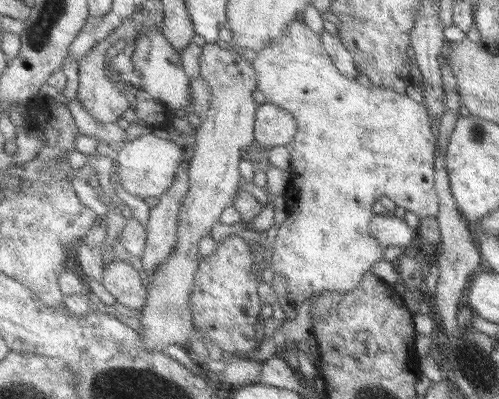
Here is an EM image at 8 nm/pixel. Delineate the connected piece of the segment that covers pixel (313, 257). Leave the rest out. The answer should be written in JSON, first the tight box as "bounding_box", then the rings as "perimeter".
{"bounding_box":[251,19,441,305],"perimeter":[[[302,19],[294,20],[285,30],[285,34],[278,36],[274,40],[270,40],[269,44],[258,50],[255,58],[251,61],[252,66],[257,70],[259,78],[259,89],[266,95],[267,102],[277,104],[291,112],[298,123],[297,136],[293,140],[292,145],[288,145],[287,150],[292,156],[290,184],[283,193],[285,210],[287,217],[285,221],[278,226],[278,233],[273,239],[274,248],[272,258],[270,260],[270,268],[276,274],[281,274],[286,278],[287,287],[286,294],[293,296],[289,301],[295,305],[302,304],[311,296],[320,296],[321,293],[335,292],[336,294],[346,294],[352,292],[361,286],[361,282],[365,278],[365,274],[372,270],[377,262],[384,258],[384,247],[373,237],[370,232],[370,223],[375,215],[374,202],[378,202],[382,196],[391,199],[396,206],[404,208],[408,212],[414,213],[416,216],[437,217],[441,211],[441,200],[437,193],[435,171],[436,171],[436,143],[438,139],[432,132],[432,124],[430,124],[429,110],[426,106],[418,104],[416,100],[412,100],[407,95],[402,96],[395,90],[387,88],[379,88],[370,85],[363,86],[357,79],[350,80],[348,76],[344,76],[342,71],[334,64],[333,57],[326,50],[325,45],[321,41],[321,35],[313,32]]]}

